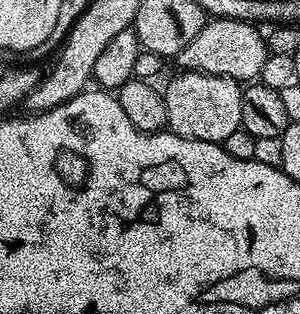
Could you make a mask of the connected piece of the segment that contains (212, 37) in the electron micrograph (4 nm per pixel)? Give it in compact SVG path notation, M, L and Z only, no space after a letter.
M228 17L209 19L193 35L193 43L189 43L180 51L177 64L183 71L192 73L208 73L232 77L240 83L251 83L262 74L269 56L264 34L258 33L256 26L250 21L238 21Z

